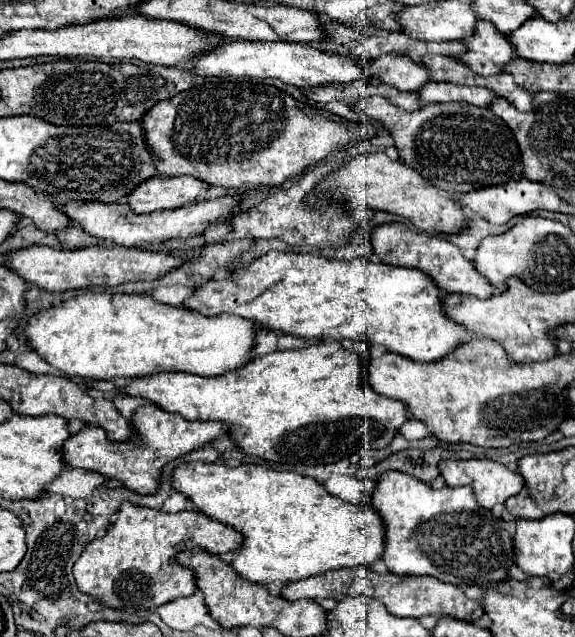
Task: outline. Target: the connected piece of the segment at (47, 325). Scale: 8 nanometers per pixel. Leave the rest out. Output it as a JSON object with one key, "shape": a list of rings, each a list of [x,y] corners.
{"shape":[[[83,293],[77,295],[73,299],[63,301],[59,307],[51,307],[45,309],[37,315],[33,315],[27,325],[23,327],[25,337],[29,339],[29,343],[33,345],[33,349],[39,353],[41,359],[45,359],[51,367],[59,369],[65,377],[85,377],[85,379],[113,379],[113,377],[145,377],[145,375],[153,375],[153,373],[161,373],[161,371],[185,371],[185,373],[197,373],[197,375],[223,375],[227,371],[233,371],[241,365],[245,365],[251,359],[251,349],[253,349],[253,337],[257,333],[255,323],[249,323],[247,319],[239,319],[235,315],[217,315],[217,317],[203,317],[199,313],[193,313],[189,309],[183,307],[171,307],[171,305],[163,305],[157,303],[145,295],[111,295],[111,293]]]}

